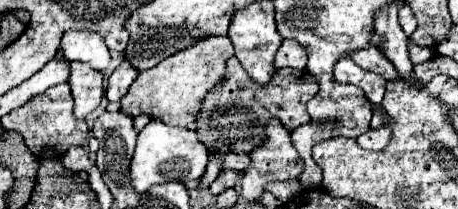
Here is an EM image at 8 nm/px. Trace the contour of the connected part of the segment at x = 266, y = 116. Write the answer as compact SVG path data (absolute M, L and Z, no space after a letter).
M231 57L227 63L225 81L207 95L199 119L195 121L201 143L213 153L199 185L209 187L221 173L221 155L217 155L217 151L233 151L233 153L253 151L261 143L265 125L271 117L279 117L287 131L293 131L295 127L309 123L309 113L305 105L309 99L313 99L313 95L317 95L317 79L313 79L309 71L279 69L273 75L273 83L259 85L245 73L241 63L235 57Z

